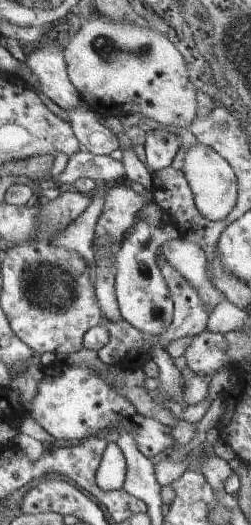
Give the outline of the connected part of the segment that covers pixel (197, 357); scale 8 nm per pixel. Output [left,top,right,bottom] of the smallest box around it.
[184,329,230,377]

